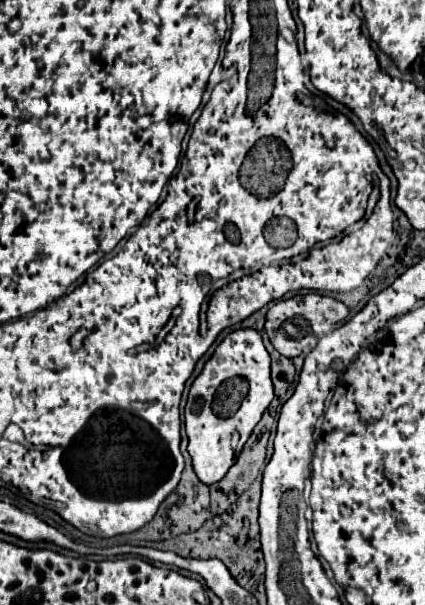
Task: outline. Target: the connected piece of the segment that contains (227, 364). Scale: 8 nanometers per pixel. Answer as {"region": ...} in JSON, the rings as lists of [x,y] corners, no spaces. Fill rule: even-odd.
{"region":[[[254,328],[234,330],[214,350],[202,374],[194,380],[186,402],[184,420],[186,420],[186,434],[190,440],[188,454],[192,458],[192,468],[202,484],[210,486],[226,476],[230,466],[236,462],[232,436],[234,434],[240,436],[240,448],[242,448],[244,442],[250,438],[254,426],[260,422],[264,410],[270,406],[272,398],[274,398],[274,386],[270,380],[270,354],[264,348],[260,332]],[[210,404],[214,414],[206,414],[206,408],[210,408]]]}

